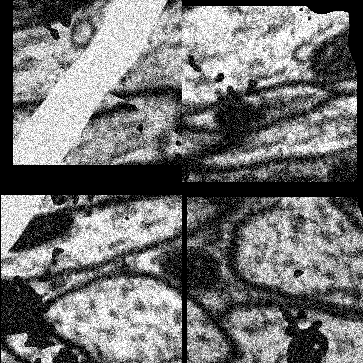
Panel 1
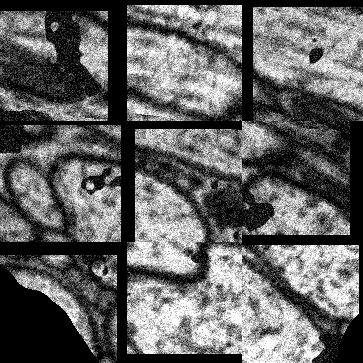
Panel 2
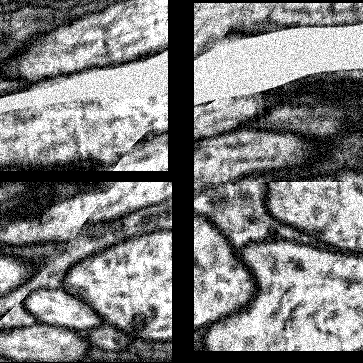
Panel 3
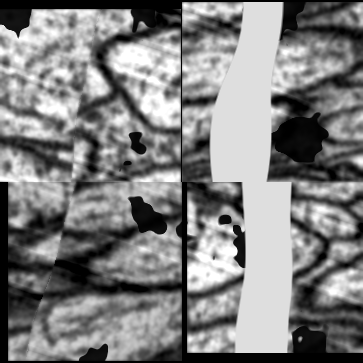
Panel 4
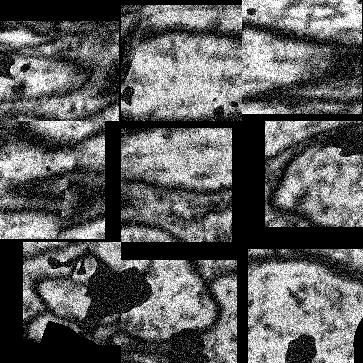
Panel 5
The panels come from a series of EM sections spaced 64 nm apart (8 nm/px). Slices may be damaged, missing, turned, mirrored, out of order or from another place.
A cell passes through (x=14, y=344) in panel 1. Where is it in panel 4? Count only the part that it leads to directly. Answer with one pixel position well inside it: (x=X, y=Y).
(x=336, y=221)

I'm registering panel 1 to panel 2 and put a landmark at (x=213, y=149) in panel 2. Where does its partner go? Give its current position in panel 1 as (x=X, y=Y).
(x=156, y=224)

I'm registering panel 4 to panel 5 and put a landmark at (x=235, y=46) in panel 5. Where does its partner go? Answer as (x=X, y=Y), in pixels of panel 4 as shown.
(x=127, y=289)

